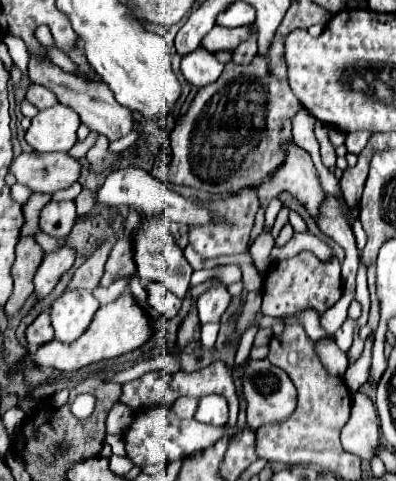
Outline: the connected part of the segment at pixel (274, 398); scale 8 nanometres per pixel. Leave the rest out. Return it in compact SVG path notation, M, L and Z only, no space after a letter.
M269 359L249 361L243 375L243 389L247 397L247 425L251 429L269 423L281 423L295 411L295 385L291 383L289 375L283 369L275 367Z

